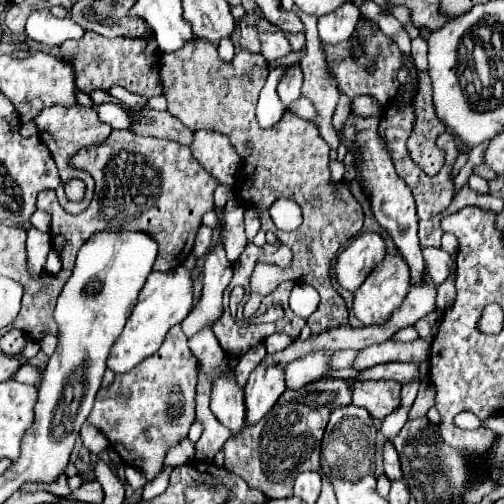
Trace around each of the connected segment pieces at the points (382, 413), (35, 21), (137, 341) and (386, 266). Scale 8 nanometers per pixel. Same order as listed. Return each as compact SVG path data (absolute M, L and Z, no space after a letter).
M359 382L353 386L353 404L369 410L373 418L383 420L401 406L401 384L387 382Z
M35 10L27 20L25 34L27 38L47 44L47 46L61 46L65 40L79 40L83 36L83 28L75 24L71 18L55 18L49 10Z
M177 266L169 272L151 272L145 286L139 292L137 304L127 318L127 324L119 338L115 340L115 346L111 346L107 368L115 374L123 374L131 368L135 368L141 360L155 354L167 334L167 330L175 324L181 324L185 316L193 308L193 288L191 288L191 272L183 266Z
M387 254L373 270L371 274L365 278L365 282L359 286L359 290L355 292L355 300L353 300L353 314L365 324L365 326L373 326L379 322L385 322L391 312L395 308L401 306L403 298L409 292L409 270L407 270L407 262L403 262L401 256L391 256Z

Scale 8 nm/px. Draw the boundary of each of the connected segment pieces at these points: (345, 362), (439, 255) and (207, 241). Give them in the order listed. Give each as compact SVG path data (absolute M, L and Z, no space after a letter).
M339 350L339 352L335 352L331 356L331 360L329 360L329 370L345 370L345 368L351 368L353 358L357 354L359 354L357 350Z
M425 248L423 250L423 260L425 260L427 276L435 286L441 284L453 268L453 260L443 248Z
M202 225L197 232L197 240L195 240L195 246L193 246L193 252L197 254L197 258L205 258L205 254L211 248L211 242L213 242L213 230Z

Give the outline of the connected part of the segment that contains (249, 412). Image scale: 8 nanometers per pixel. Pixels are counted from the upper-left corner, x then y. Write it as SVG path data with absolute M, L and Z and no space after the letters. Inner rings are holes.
M259 364L253 374L249 376L247 384L245 384L245 426L253 426L257 424L261 418L265 418L271 408L275 406L275 402L279 400L279 396L285 392L285 374L283 374L283 368L281 366L263 366Z

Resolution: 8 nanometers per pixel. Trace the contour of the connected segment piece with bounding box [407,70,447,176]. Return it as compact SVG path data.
M418 70L419 94L415 94L413 104L415 104L415 130L411 138L407 140L407 150L411 160L427 174L435 176L443 162L445 162L445 152L437 148L435 138L445 132L445 124L435 116L435 106L433 106L433 90L430 77L427 72Z

